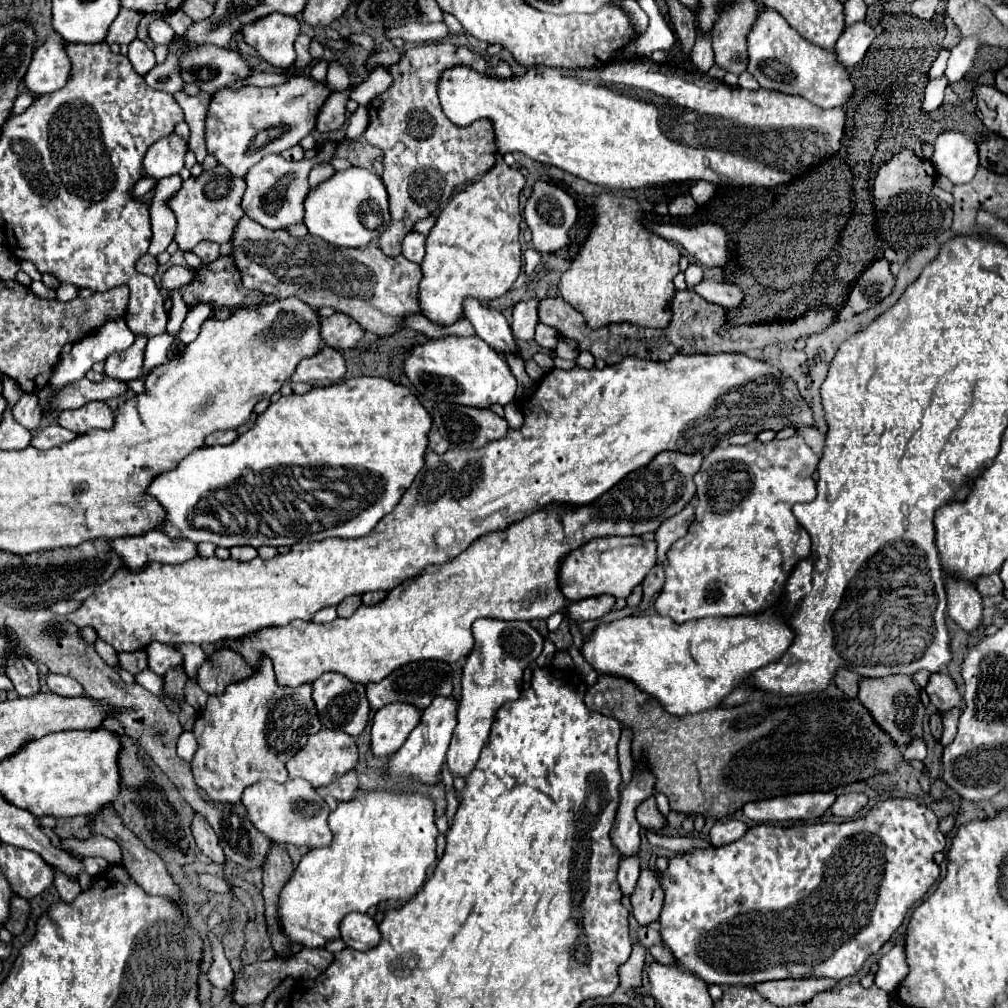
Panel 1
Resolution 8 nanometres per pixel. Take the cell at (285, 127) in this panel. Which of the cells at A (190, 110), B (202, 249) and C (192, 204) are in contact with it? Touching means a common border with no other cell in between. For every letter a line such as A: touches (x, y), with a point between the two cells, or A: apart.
A: touches (204, 125)
B: apart
C: touches (230, 171)

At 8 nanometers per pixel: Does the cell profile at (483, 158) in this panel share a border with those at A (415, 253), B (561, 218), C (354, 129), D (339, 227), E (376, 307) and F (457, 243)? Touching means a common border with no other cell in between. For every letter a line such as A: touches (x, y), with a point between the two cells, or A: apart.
A: touches (401, 242)
B: apart
C: touches (368, 120)
D: touches (388, 206)
E: touches (387, 255)
F: touches (467, 183)

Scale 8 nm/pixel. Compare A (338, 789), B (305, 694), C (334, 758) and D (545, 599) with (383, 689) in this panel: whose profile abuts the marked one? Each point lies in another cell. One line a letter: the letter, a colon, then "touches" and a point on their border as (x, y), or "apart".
A: apart
B: apart
C: apart
D: touches (408, 663)

